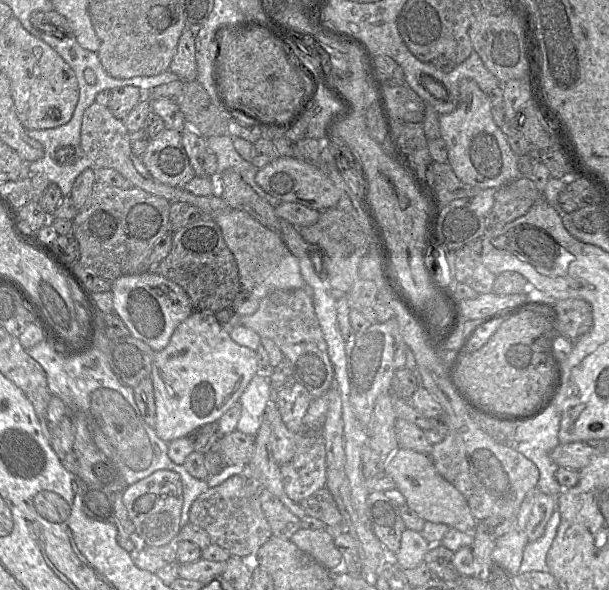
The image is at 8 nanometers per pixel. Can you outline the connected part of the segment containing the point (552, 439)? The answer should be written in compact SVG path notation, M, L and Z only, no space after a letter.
M553 404L538 417L519 423L511 446L537 466L539 480L536 488L540 492L552 496L558 496L563 491L563 487L555 478L555 473L559 467L550 457L552 450L560 443L558 438L560 421L561 413Z

